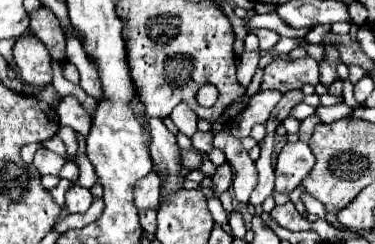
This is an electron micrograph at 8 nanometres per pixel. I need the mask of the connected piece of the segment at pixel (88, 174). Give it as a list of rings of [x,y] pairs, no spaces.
[[[78,149],[78,157],[80,157],[80,159],[76,161],[76,165],[78,165],[78,169],[80,169],[80,177],[78,177],[76,185],[80,185],[80,187],[92,187],[94,183],[98,183],[96,173],[94,173],[94,169],[92,169],[92,163],[88,161],[84,149]]]

